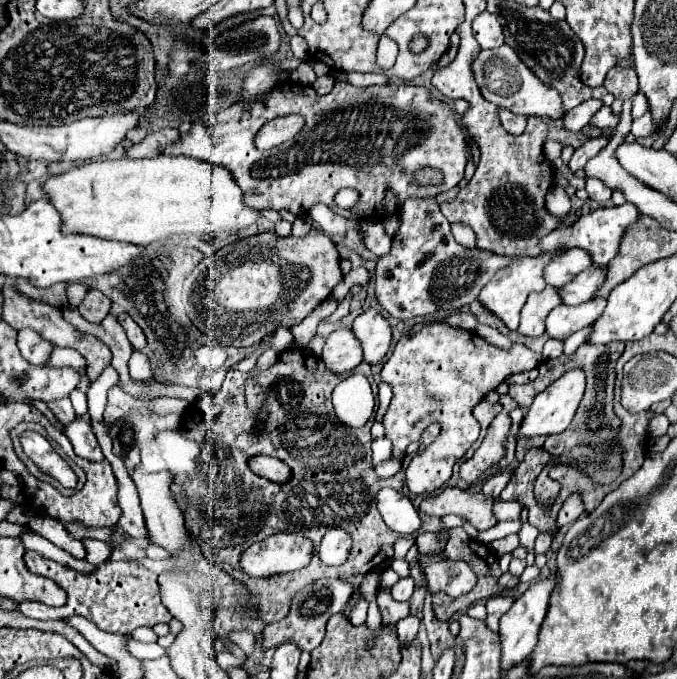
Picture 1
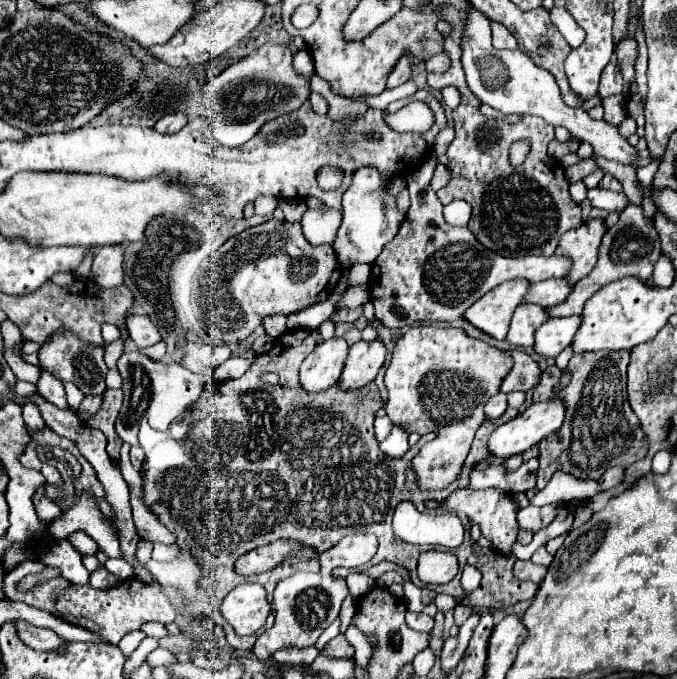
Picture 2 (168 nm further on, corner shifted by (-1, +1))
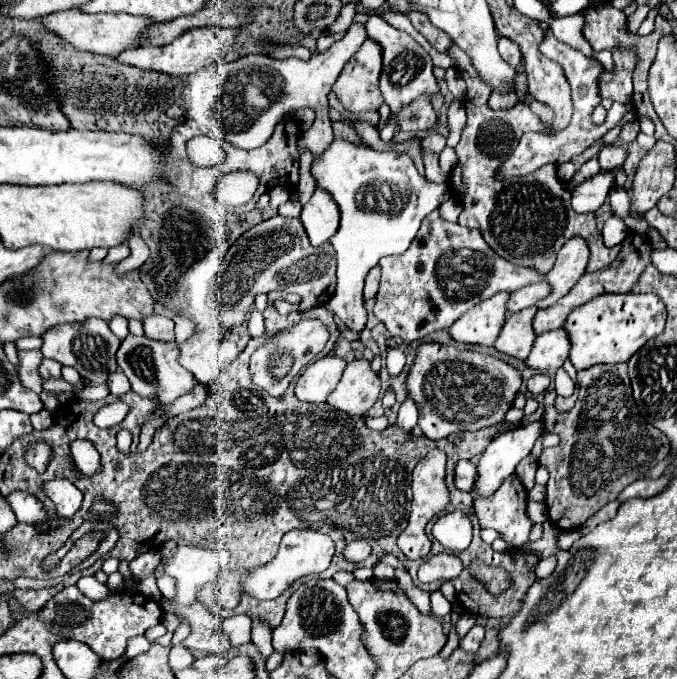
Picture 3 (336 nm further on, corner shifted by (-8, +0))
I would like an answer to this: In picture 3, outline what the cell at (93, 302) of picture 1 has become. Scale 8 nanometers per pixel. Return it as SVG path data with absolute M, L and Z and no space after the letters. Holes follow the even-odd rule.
M114 317L114 319L110 321L110 329L112 329L112 333L122 341L122 339L128 335L128 321L126 321L124 317Z

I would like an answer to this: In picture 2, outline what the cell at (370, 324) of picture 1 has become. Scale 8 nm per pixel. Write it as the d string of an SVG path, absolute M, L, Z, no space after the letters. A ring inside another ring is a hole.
M377 338L375 342L357 342L349 348L345 368L339 376L339 390L349 392L363 388L365 384L373 382L375 376L379 374L379 368L385 362L385 344Z

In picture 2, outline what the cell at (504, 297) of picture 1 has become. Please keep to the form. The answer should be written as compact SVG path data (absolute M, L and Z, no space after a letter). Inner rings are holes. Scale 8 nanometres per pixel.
M525 280L505 282L493 288L493 292L487 292L483 298L479 298L463 314L463 318L477 330L493 336L495 340L503 340L505 332L509 330L513 310L517 308L517 304L521 304L527 288L529 284L525 284Z

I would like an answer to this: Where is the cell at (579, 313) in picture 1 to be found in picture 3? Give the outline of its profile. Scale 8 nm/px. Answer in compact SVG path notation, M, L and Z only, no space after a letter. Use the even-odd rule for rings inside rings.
M564 329L542 333L534 341L526 365L542 373L554 373L568 359L568 349L568 333L564 333Z

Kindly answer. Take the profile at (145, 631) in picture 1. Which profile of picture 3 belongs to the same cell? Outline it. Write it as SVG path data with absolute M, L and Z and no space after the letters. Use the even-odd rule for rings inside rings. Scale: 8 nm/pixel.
M140 635L140 637L132 637L130 641L128 641L128 649L126 649L126 657L128 659L134 659L134 657L138 657L138 655L142 655L142 653L146 653L150 649L150 643L148 643L148 639L144 637L144 635Z

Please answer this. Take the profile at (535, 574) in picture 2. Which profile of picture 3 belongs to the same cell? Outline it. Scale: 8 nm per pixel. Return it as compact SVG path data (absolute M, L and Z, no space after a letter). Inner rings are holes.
M556 557L540 559L540 561L538 561L538 565L536 565L536 571L534 571L534 573L536 573L536 579L544 579L544 577L552 575L554 567L556 567Z

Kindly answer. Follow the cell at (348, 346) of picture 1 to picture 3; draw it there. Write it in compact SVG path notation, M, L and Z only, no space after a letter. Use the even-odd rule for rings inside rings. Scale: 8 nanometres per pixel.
M328 353L306 367L296 383L296 397L308 403L324 403L332 389L338 385L348 361L336 353Z

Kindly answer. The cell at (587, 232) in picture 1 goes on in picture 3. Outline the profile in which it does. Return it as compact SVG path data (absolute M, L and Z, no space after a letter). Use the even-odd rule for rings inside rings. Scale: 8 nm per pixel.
M572 237L564 243L564 247L558 251L558 259L554 263L554 269L546 275L546 281L552 285L552 293L538 303L538 307L548 307L556 303L560 297L564 297L578 279L586 273L588 267L588 245L582 237Z

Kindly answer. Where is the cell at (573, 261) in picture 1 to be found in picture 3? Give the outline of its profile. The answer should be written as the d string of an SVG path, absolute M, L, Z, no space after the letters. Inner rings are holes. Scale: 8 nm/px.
M440 209L424 217L418 235L412 239L410 247L402 255L392 255L384 257L380 261L382 267L382 277L380 277L380 289L376 295L376 305L374 305L374 315L386 325L388 333L394 337L400 337L404 341L418 341L426 337L432 331L438 329L448 329L458 317L462 317L468 309L478 305L480 301L492 297L498 291L516 291L526 285L544 281L544 273L536 273L536 269L512 265L510 261L502 259L496 255L490 245L482 239L478 229L468 229L458 223L444 221L440 217Z

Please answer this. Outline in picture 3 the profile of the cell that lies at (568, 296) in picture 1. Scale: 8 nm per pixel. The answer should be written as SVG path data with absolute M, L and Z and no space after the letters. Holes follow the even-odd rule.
M546 281L542 283L534 283L534 285L528 285L524 289L518 289L510 295L510 301L508 301L508 311L516 313L516 311L522 311L526 307L532 307L536 305L538 301L542 301L544 297L548 297L550 293L550 285Z

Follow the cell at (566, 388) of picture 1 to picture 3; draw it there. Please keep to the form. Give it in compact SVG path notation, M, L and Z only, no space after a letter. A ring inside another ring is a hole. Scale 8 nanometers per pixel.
M540 419L498 435L480 457L480 479L476 483L476 493L492 495L500 487L500 483L514 473L516 465L530 455L534 443L540 439L542 433L544 421Z

